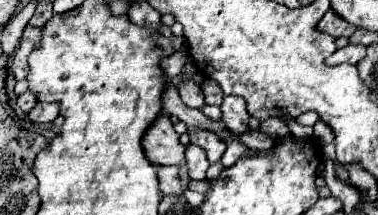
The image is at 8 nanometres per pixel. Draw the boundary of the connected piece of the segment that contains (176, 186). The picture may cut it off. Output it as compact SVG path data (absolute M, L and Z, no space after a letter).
M158 166L158 184L162 194L182 194L176 166Z

